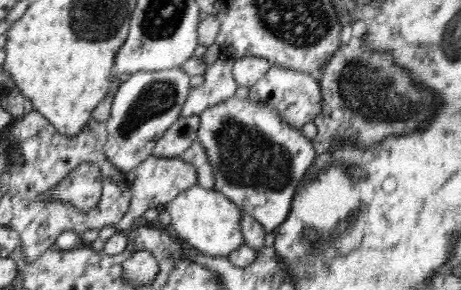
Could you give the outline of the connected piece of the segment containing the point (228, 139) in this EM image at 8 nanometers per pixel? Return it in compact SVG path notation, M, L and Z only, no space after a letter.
M232 97L200 114L198 141L206 149L215 174L213 189L226 195L244 215L253 217L267 232L278 231L292 211L293 195L297 192L302 176L314 164L314 158L317 156L314 140L310 141L300 128L294 128L282 120L274 106L248 98L238 100Z

